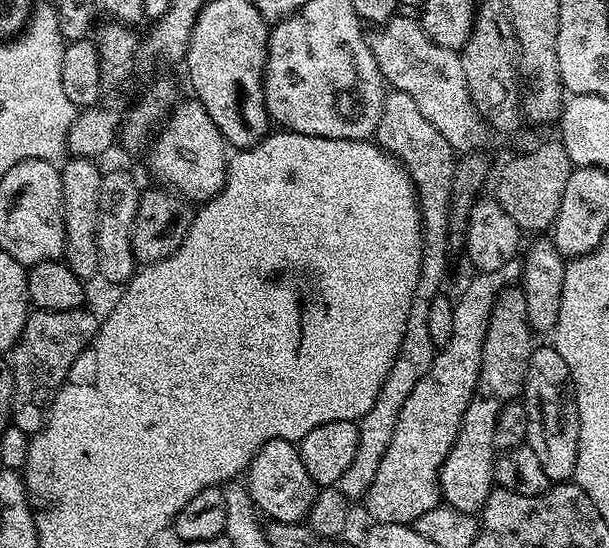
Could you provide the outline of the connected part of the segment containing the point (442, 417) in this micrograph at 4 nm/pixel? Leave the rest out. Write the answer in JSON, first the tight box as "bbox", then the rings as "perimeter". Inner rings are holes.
{"bbox":[363,259,522,525],"perimeter":[[[520,259],[507,262],[494,272],[477,272],[465,284],[461,297],[456,297],[453,309],[455,322],[451,329],[451,342],[443,346],[434,355],[431,370],[415,382],[415,390],[403,402],[403,410],[399,410],[399,422],[395,422],[395,434],[391,434],[391,442],[387,446],[387,454],[383,454],[383,462],[379,462],[379,471],[375,473],[375,482],[365,491],[363,505],[369,511],[370,521],[378,524],[413,525],[419,517],[427,514],[427,510],[436,508],[441,499],[441,467],[447,454],[453,449],[455,438],[459,434],[459,426],[463,422],[463,413],[467,411],[467,402],[475,394],[475,386],[479,382],[479,370],[483,358],[483,338],[487,338],[487,322],[491,318],[491,310],[495,306],[495,298],[502,288],[516,285],[521,279],[522,261]]]}

